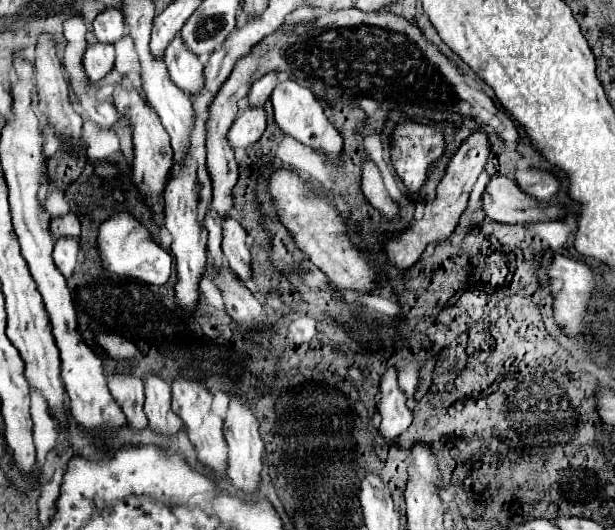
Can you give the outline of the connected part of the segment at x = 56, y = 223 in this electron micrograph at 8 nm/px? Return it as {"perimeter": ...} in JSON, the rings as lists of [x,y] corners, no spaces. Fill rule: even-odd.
{"perimeter":[[[69,212],[67,216],[61,216],[61,218],[53,218],[51,224],[49,224],[49,230],[51,230],[51,236],[57,240],[57,238],[77,238],[79,236],[79,230],[81,230],[81,224],[79,224],[79,218],[75,212]]]}

